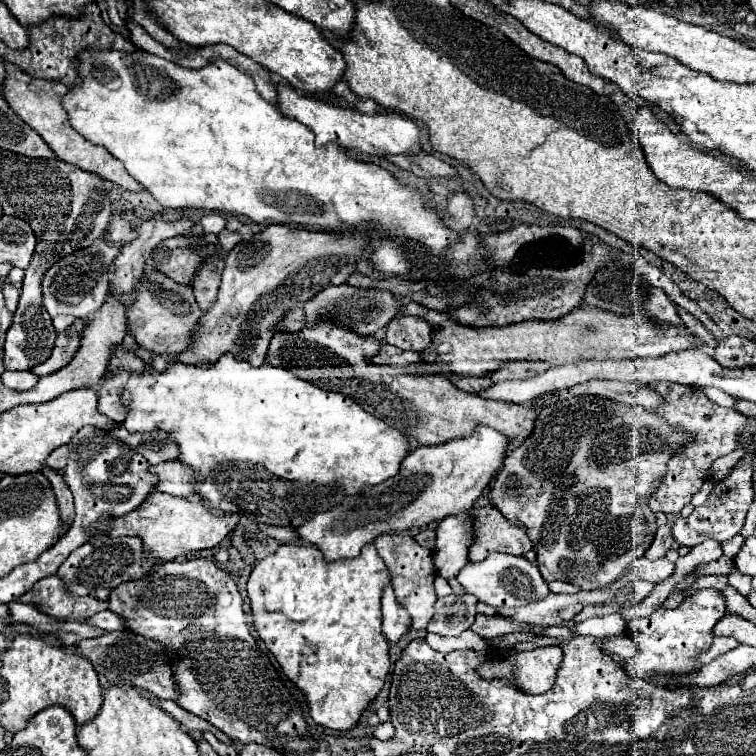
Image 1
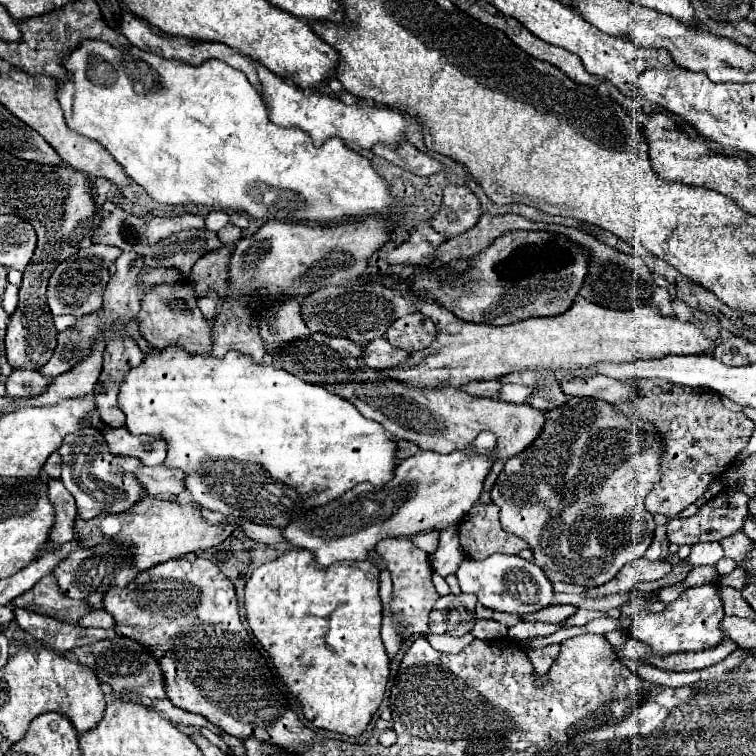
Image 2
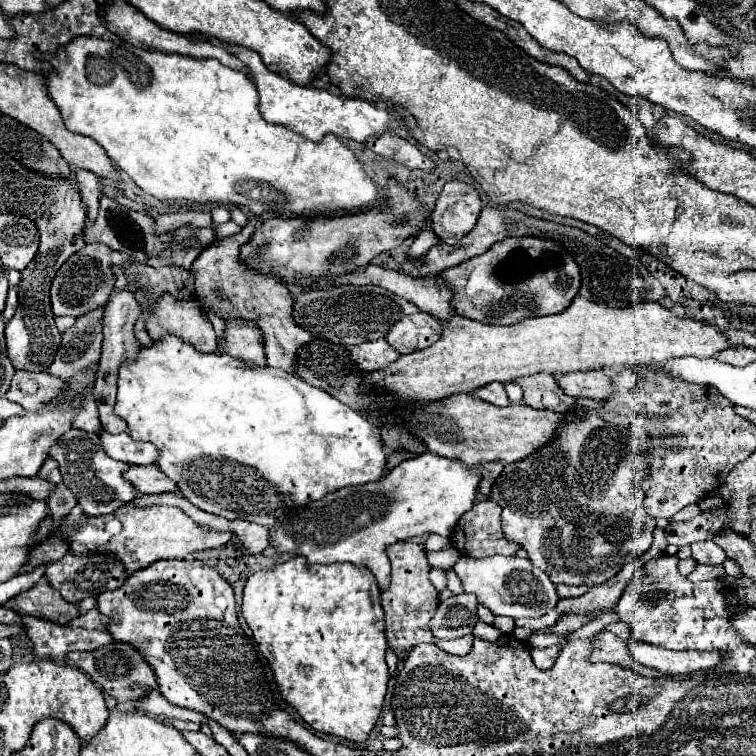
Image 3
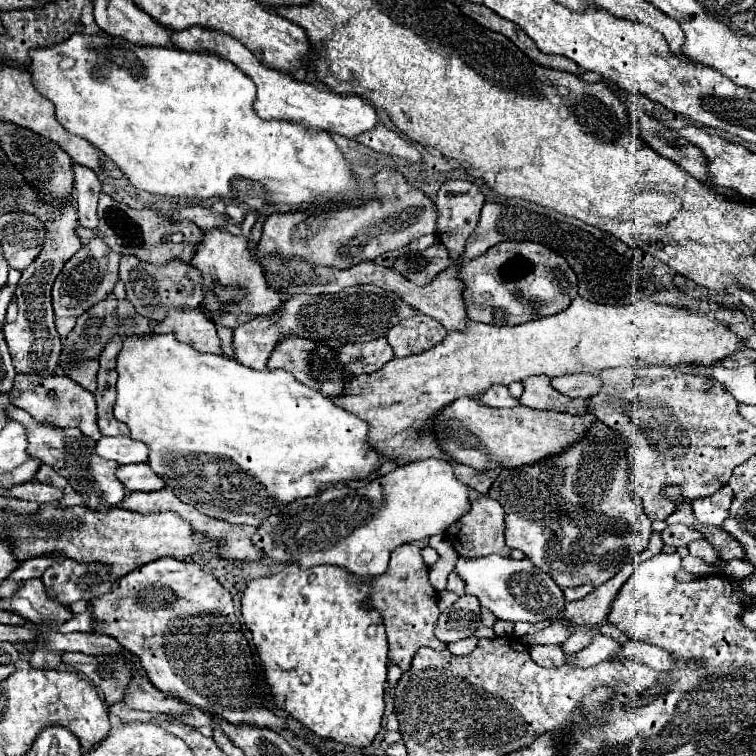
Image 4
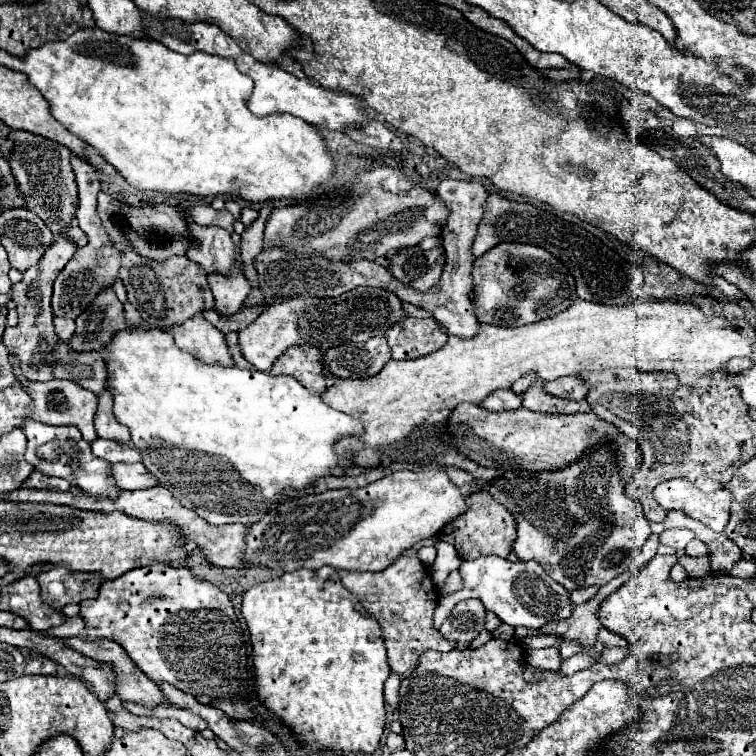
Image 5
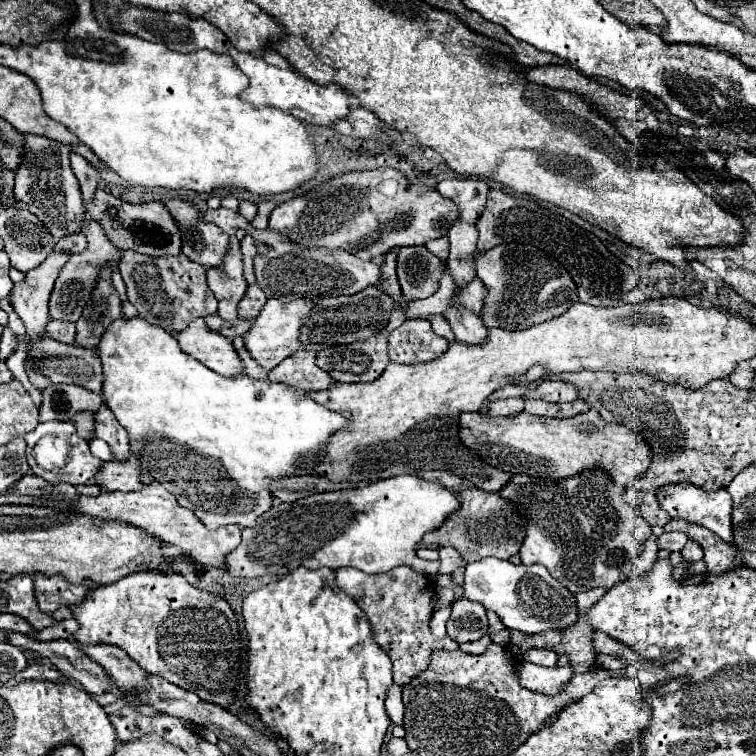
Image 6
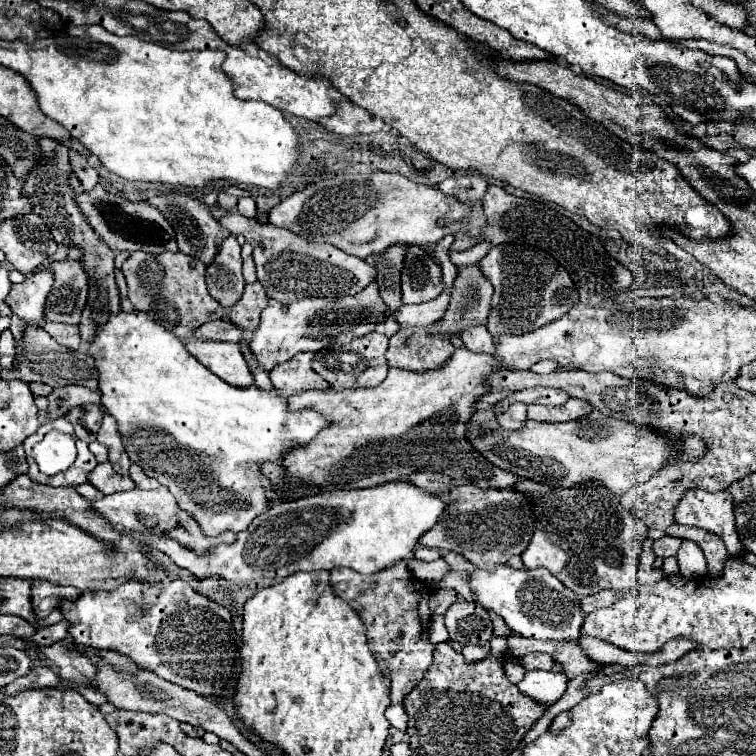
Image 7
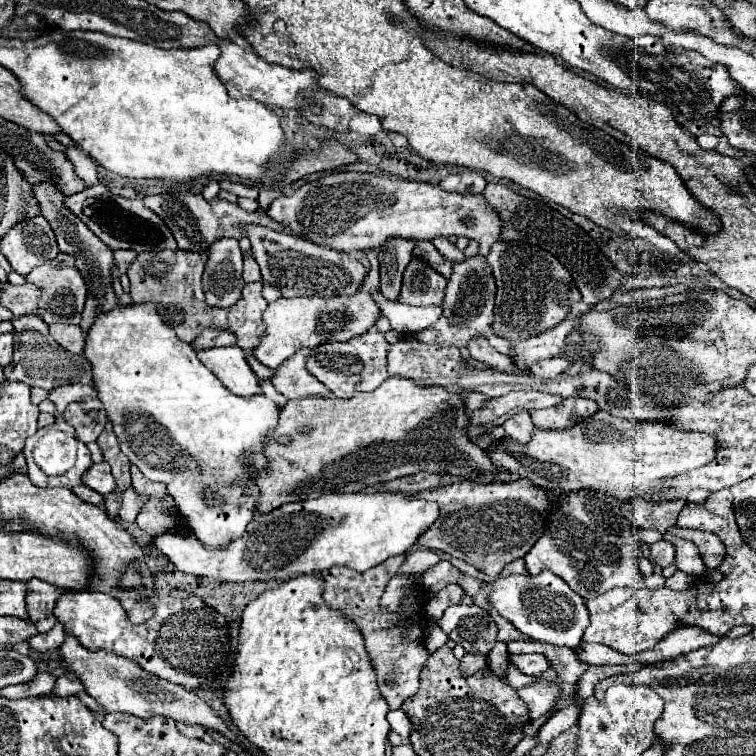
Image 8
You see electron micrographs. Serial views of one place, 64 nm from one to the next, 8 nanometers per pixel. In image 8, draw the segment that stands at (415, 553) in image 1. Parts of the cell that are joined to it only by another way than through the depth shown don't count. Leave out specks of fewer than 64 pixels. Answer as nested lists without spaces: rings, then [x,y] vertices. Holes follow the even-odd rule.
[[[404,554],[392,556],[386,562],[382,562],[380,566],[374,566],[372,570],[366,570],[366,572],[356,572],[346,566],[334,566],[334,568],[322,572],[324,582],[326,582],[324,584],[324,602],[326,602],[326,606],[340,612],[346,620],[352,620],[358,626],[358,630],[362,632],[366,652],[368,652],[370,662],[376,672],[380,696],[388,702],[390,710],[398,710],[406,698],[416,694],[416,690],[420,686],[418,684],[420,670],[424,668],[424,662],[430,656],[428,650],[424,648],[424,644],[404,642],[404,626],[408,626],[408,622],[424,622],[424,612],[422,612],[424,596],[418,594],[416,598],[410,598],[400,612],[384,612],[380,608],[380,596],[382,596],[386,584],[390,582],[390,578],[402,566],[404,558],[406,558]]]

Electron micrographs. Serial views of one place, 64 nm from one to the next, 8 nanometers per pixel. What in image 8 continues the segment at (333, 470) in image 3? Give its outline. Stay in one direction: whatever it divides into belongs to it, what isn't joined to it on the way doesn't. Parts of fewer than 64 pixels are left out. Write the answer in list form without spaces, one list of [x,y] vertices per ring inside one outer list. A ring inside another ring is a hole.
[[[142,302],[142,304],[118,304],[114,310],[110,312],[100,312],[96,314],[96,320],[92,324],[92,328],[86,334],[86,346],[84,346],[84,358],[90,362],[92,366],[92,380],[94,380],[94,388],[98,390],[98,398],[104,404],[106,412],[108,412],[108,420],[114,426],[114,434],[118,436],[120,448],[122,452],[128,456],[128,460],[132,464],[136,464],[142,474],[148,480],[154,482],[162,482],[168,486],[168,494],[174,498],[176,508],[180,510],[180,514],[186,518],[188,528],[194,532],[194,536],[200,540],[200,544],[204,544],[204,548],[214,550],[214,548],[226,548],[230,542],[234,542],[236,538],[240,538],[248,526],[248,522],[254,518],[256,514],[256,486],[250,480],[250,470],[244,462],[240,462],[240,456],[244,452],[256,452],[264,448],[264,436],[268,434],[268,430],[274,430],[276,422],[278,422],[278,408],[274,406],[272,400],[268,400],[266,396],[256,396],[256,398],[236,398],[228,388],[222,386],[222,382],[196,358],[196,352],[190,344],[182,342],[176,338],[176,332],[172,328],[168,328],[162,318],[156,312],[156,306],[152,302]]]

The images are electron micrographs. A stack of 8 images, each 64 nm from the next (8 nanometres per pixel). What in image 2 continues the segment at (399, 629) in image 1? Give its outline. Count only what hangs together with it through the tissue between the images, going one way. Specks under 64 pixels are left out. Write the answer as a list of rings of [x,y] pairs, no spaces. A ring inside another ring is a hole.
[[[484,432],[474,440],[470,448],[462,452],[452,452],[448,456],[420,450],[418,454],[402,460],[396,466],[392,480],[386,482],[382,488],[374,484],[358,484],[352,490],[346,490],[340,500],[332,500],[324,506],[312,508],[282,530],[288,544],[300,550],[310,550],[316,562],[322,566],[330,566],[338,560],[368,560],[368,554],[374,554],[372,560],[380,570],[380,596],[384,604],[382,640],[390,660],[396,658],[400,634],[394,626],[396,618],[392,618],[392,614],[388,612],[388,602],[392,594],[390,572],[386,570],[384,560],[376,554],[376,544],[384,538],[404,538],[424,530],[442,532],[444,528],[458,524],[458,520],[474,506],[482,492],[484,478],[494,462],[486,452],[494,450],[494,446],[496,436]]]

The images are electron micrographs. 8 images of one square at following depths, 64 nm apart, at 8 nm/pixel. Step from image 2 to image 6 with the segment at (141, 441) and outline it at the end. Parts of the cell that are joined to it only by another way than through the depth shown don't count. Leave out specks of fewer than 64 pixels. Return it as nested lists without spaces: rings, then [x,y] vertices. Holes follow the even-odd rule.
[[[92,440],[90,442],[90,452],[96,456],[96,458],[100,458],[102,462],[106,462],[106,460],[112,460],[112,454],[110,454],[110,448],[108,448],[108,444],[104,442],[104,440]]]

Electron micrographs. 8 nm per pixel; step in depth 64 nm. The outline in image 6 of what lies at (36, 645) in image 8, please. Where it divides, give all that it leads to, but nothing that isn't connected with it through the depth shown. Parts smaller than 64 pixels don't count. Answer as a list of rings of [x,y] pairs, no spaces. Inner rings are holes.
[[[70,618],[70,620],[56,622],[54,626],[48,626],[48,628],[40,630],[40,632],[36,632],[36,634],[34,634],[34,638],[36,638],[36,640],[40,640],[40,642],[62,640],[62,638],[64,638],[64,640],[70,640],[76,628],[78,628],[78,622],[76,622],[74,618]]]

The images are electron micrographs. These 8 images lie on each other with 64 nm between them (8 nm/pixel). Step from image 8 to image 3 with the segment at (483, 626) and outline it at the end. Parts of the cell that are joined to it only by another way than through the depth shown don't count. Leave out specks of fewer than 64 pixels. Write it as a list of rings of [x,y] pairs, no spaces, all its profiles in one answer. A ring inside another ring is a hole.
[[[472,594],[452,596],[450,600],[440,602],[432,618],[432,634],[446,640],[472,634],[472,628],[478,624],[476,606],[478,602]]]

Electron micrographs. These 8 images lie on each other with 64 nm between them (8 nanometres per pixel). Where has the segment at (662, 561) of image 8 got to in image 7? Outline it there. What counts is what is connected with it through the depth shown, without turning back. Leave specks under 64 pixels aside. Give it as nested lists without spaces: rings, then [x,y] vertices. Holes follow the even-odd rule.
[[[662,536],[660,540],[654,540],[654,554],[656,554],[656,558],[670,558],[670,556],[674,556],[676,552],[678,552],[678,548],[680,548],[680,544],[682,544],[682,540],[680,538],[674,538],[674,536]]]

